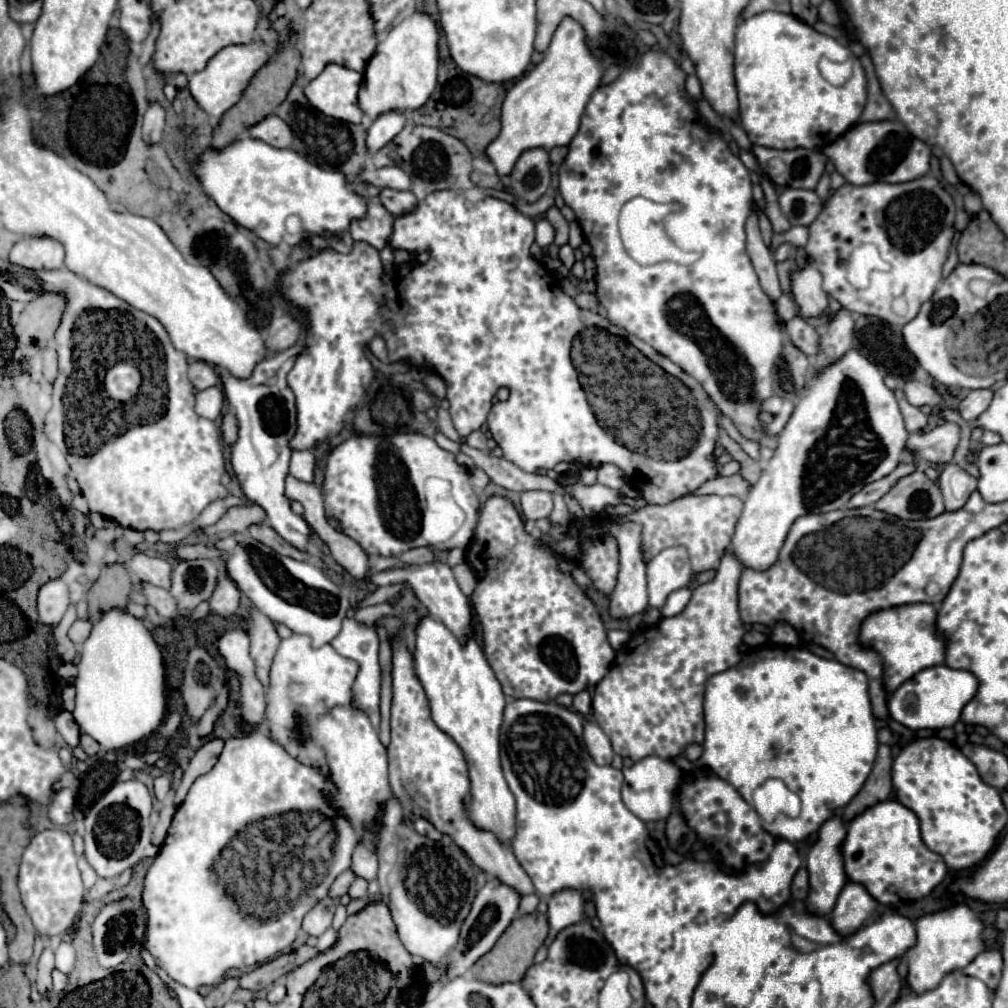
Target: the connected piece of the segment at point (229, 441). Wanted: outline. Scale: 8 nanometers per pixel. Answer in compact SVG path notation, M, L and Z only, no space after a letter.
M226 413L222 417L222 439L226 445L234 445L238 437L238 427L236 427L236 417L232 413Z

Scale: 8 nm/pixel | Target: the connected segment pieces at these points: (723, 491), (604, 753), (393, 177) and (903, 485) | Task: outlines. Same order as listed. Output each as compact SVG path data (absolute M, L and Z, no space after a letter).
M732 475L732 477L718 477L718 479L712 479L708 483L704 483L696 495L708 495L708 493L714 493L714 495L736 495L736 497L744 497L748 491L752 489L752 485L742 477L742 475Z
M586 721L584 723L584 743L596 765L610 765L612 763L612 745L602 727L596 721Z
M382 167L382 169L372 169L372 171L360 171L358 175L364 183L370 183L378 189L410 189L412 183L400 167Z
M916 471L896 483L888 495L884 495L876 509L896 515L900 519L932 519L944 513L944 501L940 489L922 471Z

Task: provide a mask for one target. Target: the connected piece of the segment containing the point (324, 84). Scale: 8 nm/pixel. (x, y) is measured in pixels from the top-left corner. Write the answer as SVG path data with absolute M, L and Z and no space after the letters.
M328 63L326 69L304 87L304 95L324 115L348 123L360 123L364 115L358 107L358 89L362 79L364 75L358 71Z

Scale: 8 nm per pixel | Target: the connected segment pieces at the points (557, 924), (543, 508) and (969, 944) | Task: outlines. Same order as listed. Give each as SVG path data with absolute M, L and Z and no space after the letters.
M558 891L548 899L548 925L550 937L556 937L562 929L582 921L584 917L584 900L580 891Z
M522 491L520 493L520 507L526 519L546 519L552 513L554 501L548 491Z
M954 905L950 909L924 915L916 921L918 941L912 949L906 951L904 959L908 961L908 977L906 983L912 993L926 993L930 989L936 989L938 983L948 975L950 971L964 969L984 947L982 941L982 921L968 905Z

